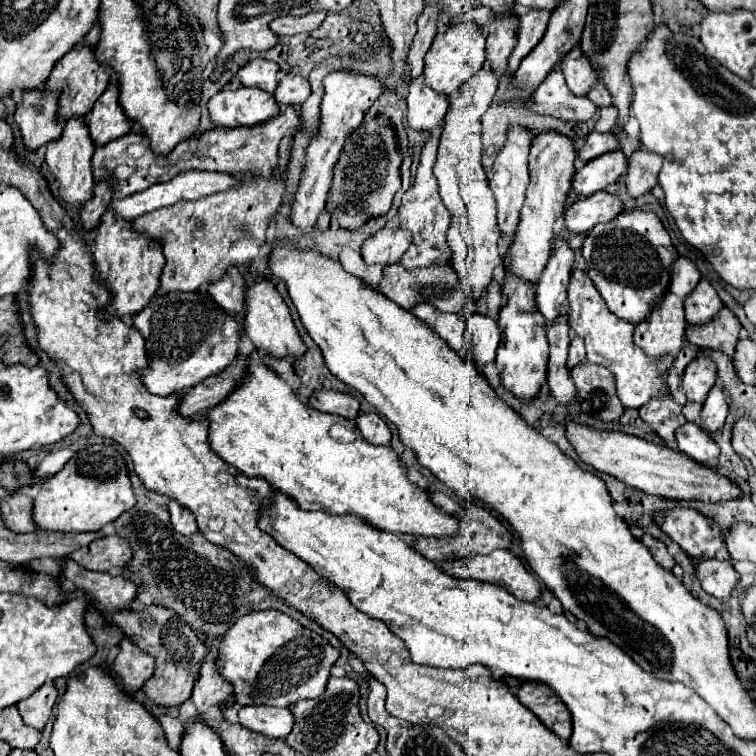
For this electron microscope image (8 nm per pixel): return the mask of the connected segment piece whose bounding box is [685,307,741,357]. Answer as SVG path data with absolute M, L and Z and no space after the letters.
M725 307L711 323L707 323L707 327L685 327L685 333L687 339L701 349L713 349L721 353L725 351L725 355L733 357L741 333L741 323L735 313Z

